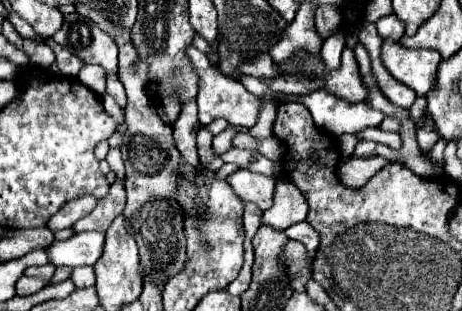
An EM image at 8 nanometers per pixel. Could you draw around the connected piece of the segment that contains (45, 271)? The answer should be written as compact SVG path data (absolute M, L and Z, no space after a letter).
M51 263L38 267L30 266L24 271L24 275L32 275L32 277L40 277L40 279L50 279L54 275L55 269L56 267Z

